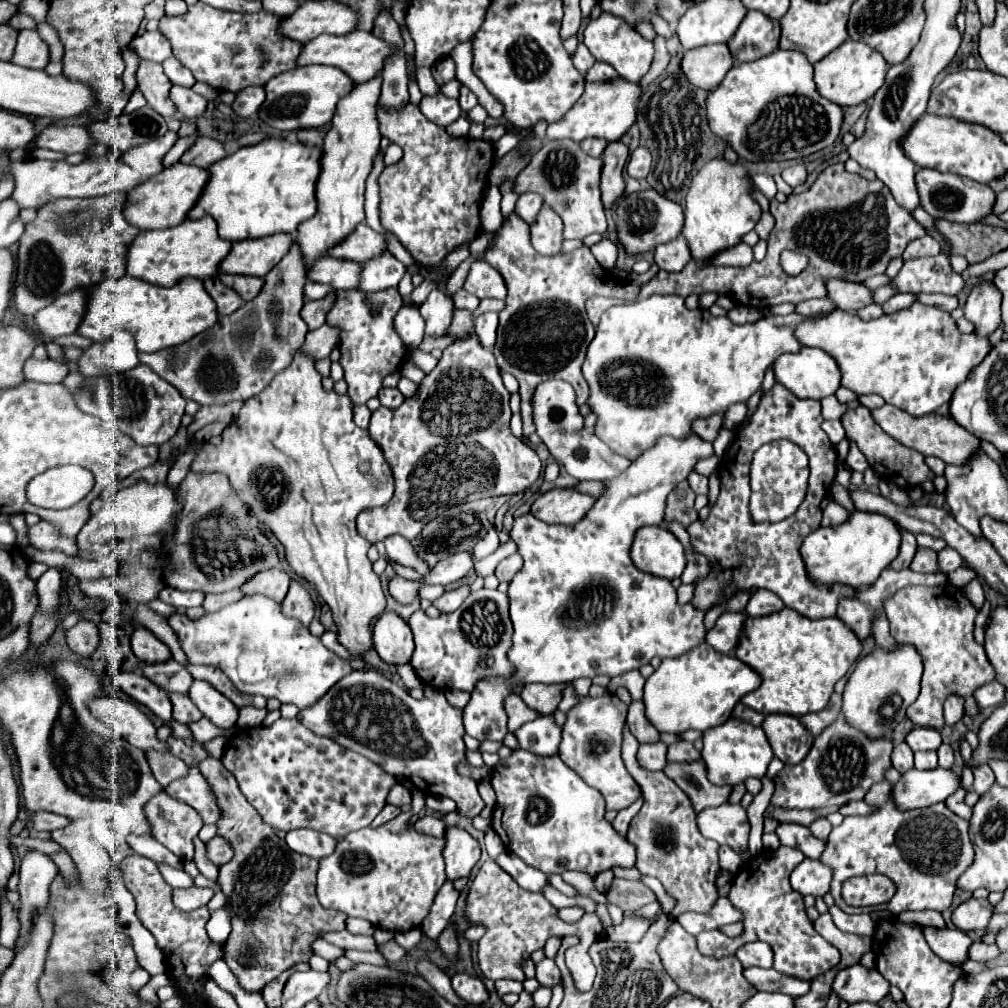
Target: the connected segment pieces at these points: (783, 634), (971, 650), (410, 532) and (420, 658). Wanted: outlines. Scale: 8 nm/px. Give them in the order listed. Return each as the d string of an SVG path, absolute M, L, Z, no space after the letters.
M782 609L766 617L748 617L736 647L736 657L762 677L762 685L742 697L742 703L758 713L788 713L802 717L828 705L834 685L862 653L862 641L838 617L810 621L794 609Z
M942 585L942 587L908 587L898 591L892 599L886 601L886 617L890 621L890 633L898 643L906 643L916 647L916 651L922 657L924 663L924 675L922 675L922 689L918 699L908 707L906 715L912 723L918 726L940 729L945 725L943 704L948 695L956 693L966 699L966 713L976 715L978 705L972 699L974 689L978 689L984 683L990 683L994 679L992 665L988 663L988 657L984 655L984 647L974 641L974 619L976 609L974 605L964 597L964 593L956 585Z
M454 311L448 335L458 335L466 339L456 341L454 345L444 349L438 365L418 385L416 395L406 399L394 411L378 407L372 413L368 431L394 471L396 491L386 505L368 509L358 515L358 531L370 543L376 543L396 533L406 539L416 539L424 525L442 515L446 509L484 497L514 495L526 491L540 475L542 463L538 455L510 433L510 393L502 383L500 369L496 365L492 351L482 347L474 335L470 311Z
M480 589L476 593L470 593L456 611L444 613L438 619L432 619L422 609L418 609L408 619L408 625L412 627L414 643L416 643L416 651L412 653L410 665L416 671L418 679L424 681L424 685L436 687L440 691L460 689L460 691L470 693L480 679L514 677L514 667L512 667L512 663L508 663L508 651L512 647L512 621L508 615L508 595L500 593L498 589Z

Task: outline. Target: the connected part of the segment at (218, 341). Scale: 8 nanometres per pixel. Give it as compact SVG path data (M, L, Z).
M296 243L290 247L288 255L264 279L266 279L266 285L260 291L260 295L244 303L236 313L222 317L220 323L216 323L214 327L196 335L194 339L190 339L188 343L180 347L156 351L152 355L140 353L138 355L140 363L148 365L162 379L172 383L184 395L184 399L192 399L200 405L226 405L230 401L246 401L252 395L258 395L264 387L270 385L274 375L278 375L282 369L286 369L292 363L294 353L300 349L308 333L308 327L304 319L300 317L300 309L304 305L306 271L304 271L304 261Z

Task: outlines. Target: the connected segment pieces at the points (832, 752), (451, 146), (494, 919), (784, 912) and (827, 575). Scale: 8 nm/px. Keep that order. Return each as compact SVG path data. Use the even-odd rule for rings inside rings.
M840 715L814 739L814 745L802 763L784 765L784 769L776 775L772 805L790 809L820 809L842 807L850 801L860 801L874 783L884 781L884 773L892 767L890 753L890 739L868 739L850 727Z
M406 103L400 109L384 109L378 105L376 119L380 133L392 143L398 143L404 149L402 159L396 165L384 167L378 177L380 185L380 223L386 231L394 233L400 243L414 255L422 265L438 265L450 251L472 241L480 227L480 201L488 185L488 171L494 165L494 147L488 141L476 141L470 137L450 137L444 127L424 119L420 109L412 103Z
M488 859L478 875L474 877L468 895L464 917L470 925L484 925L486 933L478 941L478 967L484 977L498 979L516 979L524 981L522 963L532 955L532 951L544 947L548 937L576 935L580 941L594 943L602 931L602 921L596 913L584 913L576 923L566 923L558 917L558 909L552 907L542 893L524 891L506 871L502 871L492 859Z
M780 847L778 851L764 849L760 855L750 857L748 867L744 861L738 875L736 875L736 881L728 893L730 903L738 911L744 913L744 921L742 921L744 933L736 939L728 939L718 929L700 933L696 937L696 945L702 951L702 955L722 959L722 957L734 955L736 949L744 943L764 941L774 951L774 969L784 973L784 975L812 981L816 975L832 969L840 961L840 953L836 951L836 947L832 947L826 939L822 939L816 933L816 929L812 927L812 921L806 917L802 895L796 893L788 883L792 869L802 859L804 859L802 851L796 851L792 847ZM734 941L740 941L740 943L736 945Z
M854 511L850 519L838 527L820 527L810 533L800 545L800 555L804 559L808 577L816 585L848 585L862 587L872 585L882 569L886 569L892 559L898 555L900 547L900 531L894 521L878 513L862 513Z

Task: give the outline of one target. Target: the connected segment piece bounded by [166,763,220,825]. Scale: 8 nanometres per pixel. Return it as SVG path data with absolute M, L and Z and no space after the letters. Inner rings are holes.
M196 763L188 765L188 775L184 779L174 779L166 791L190 807L194 807L202 821L206 825L220 821L220 807L216 801L216 795L212 795L212 787L208 787L208 781L204 775L200 775L200 769Z

